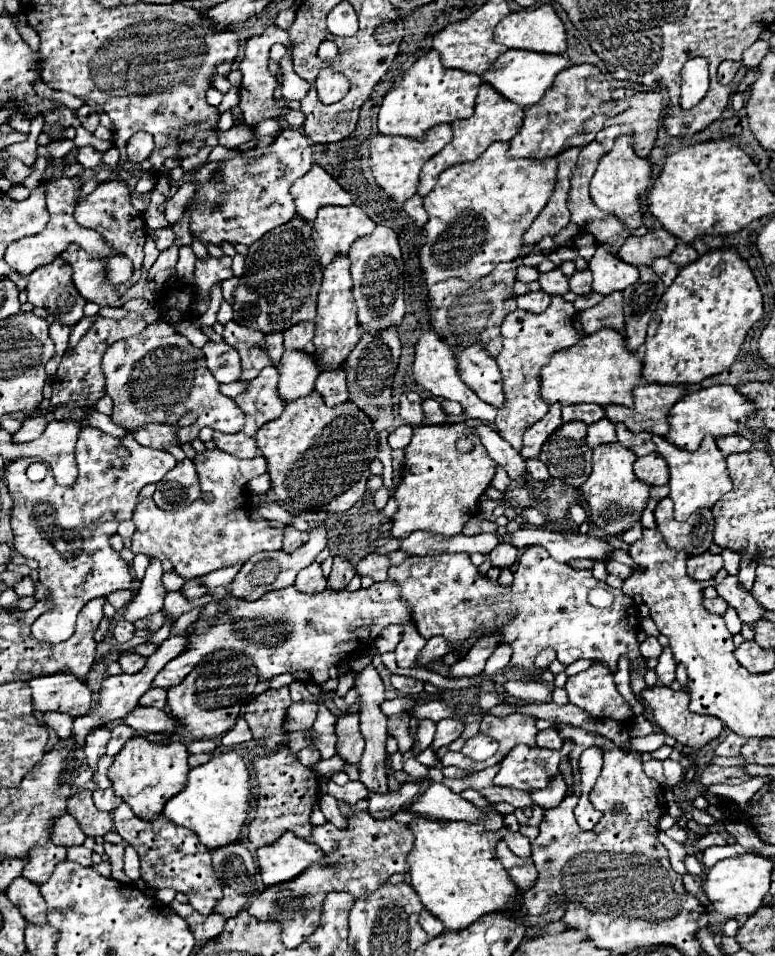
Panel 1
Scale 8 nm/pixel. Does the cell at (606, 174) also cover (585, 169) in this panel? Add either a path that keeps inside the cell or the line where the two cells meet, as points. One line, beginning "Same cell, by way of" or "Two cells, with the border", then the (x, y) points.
Two cells, with the border (606, 152), (591, 179), (591, 197), (599, 209), (616, 215), (618, 220), (625, 222), (626, 226), (637, 228), (642, 224)

